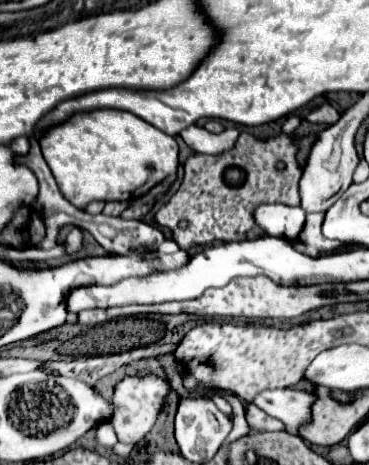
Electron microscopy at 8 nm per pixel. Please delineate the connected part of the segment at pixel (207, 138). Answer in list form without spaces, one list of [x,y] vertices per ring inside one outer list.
[[[194,124],[194,126],[188,126],[180,132],[180,136],[184,138],[184,142],[194,150],[194,152],[200,152],[200,154],[222,154],[226,150],[230,150],[230,142],[232,146],[236,144],[238,140],[238,130],[235,127],[227,128],[220,134],[214,134],[214,132],[208,132],[206,128]]]

